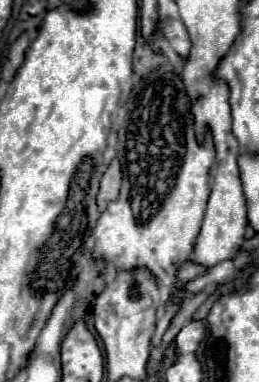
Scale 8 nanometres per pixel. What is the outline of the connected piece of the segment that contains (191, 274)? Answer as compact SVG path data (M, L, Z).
M186 261L186 263L180 267L180 271L178 271L176 285L178 285L178 283L184 283L184 281L188 281L188 279L194 279L196 275L202 275L204 271L206 271L204 267L200 267L200 265L192 263L192 261Z

